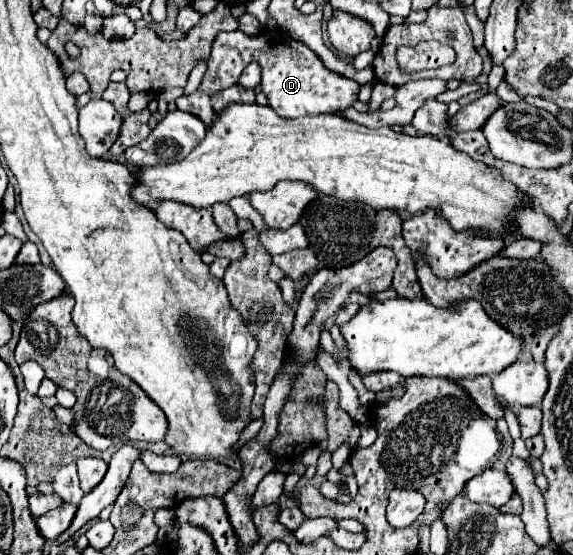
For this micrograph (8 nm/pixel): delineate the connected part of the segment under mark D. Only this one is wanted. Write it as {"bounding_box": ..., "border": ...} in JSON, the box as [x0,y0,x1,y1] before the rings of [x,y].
{"bounding_box":[199,30,357,118],"border":[[[241,30],[221,32],[213,44],[207,72],[201,80],[199,90],[215,94],[237,84],[243,68],[253,60],[259,62],[263,68],[263,92],[267,94],[271,108],[281,118],[299,118],[307,114],[315,116],[323,112],[345,110],[357,100],[357,82],[327,70],[323,62],[317,60],[317,54],[313,50],[309,50],[305,44],[291,38],[283,30],[265,30],[259,36],[247,36]]]}

